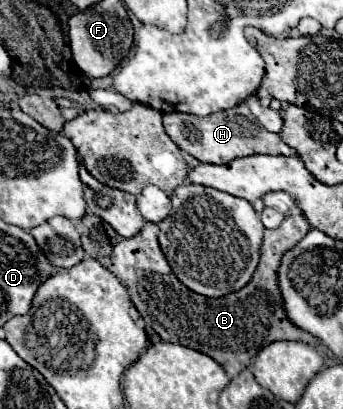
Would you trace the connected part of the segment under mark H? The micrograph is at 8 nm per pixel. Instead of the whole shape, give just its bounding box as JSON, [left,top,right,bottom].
[163,102,297,164]

